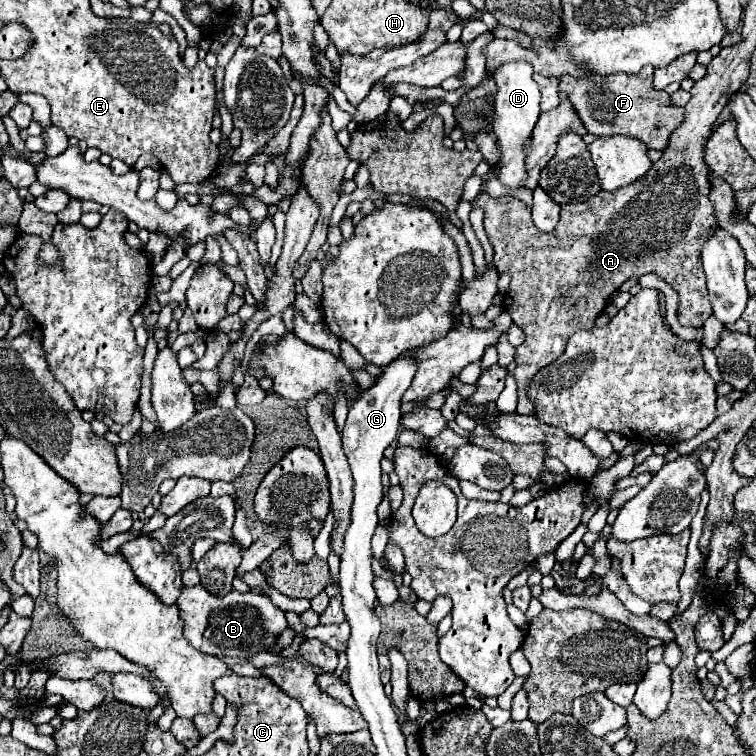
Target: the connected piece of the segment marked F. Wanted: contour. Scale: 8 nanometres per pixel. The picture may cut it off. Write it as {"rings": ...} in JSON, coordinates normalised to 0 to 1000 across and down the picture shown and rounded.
{"rings":[[[851,87],[843,98],[808,98],[808,101],[792,101],[792,98],[774,98],[769,103],[753,103],[753,98],[742,101],[742,119],[753,124],[753,132],[758,143],[763,146],[771,167],[784,180],[835,180],[856,190],[861,198],[880,198],[888,175],[903,161],[903,143],[888,140],[885,124],[880,119],[864,116],[864,87]]]}

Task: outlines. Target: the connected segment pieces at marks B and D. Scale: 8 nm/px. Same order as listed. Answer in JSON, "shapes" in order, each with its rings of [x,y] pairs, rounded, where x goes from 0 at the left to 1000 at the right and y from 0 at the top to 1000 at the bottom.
{"shapes":[[[[255,775],[239,780],[234,802],[239,807],[242,841],[250,852],[271,865],[298,873],[300,878],[319,878],[340,862],[351,862],[364,849],[366,839],[382,831],[377,810],[369,807],[353,788],[335,783],[319,786],[306,780],[300,788],[287,791],[274,780],[266,780],[266,775]]],[[[679,79],[668,82],[660,90],[649,93],[647,101],[655,106],[657,127],[655,127],[655,164],[652,175],[657,177],[660,196],[663,196],[663,212],[660,212],[660,238],[668,246],[684,249],[694,241],[694,201],[700,196],[702,172],[710,164],[713,156],[713,114],[705,106],[705,87],[694,79]]]]}

